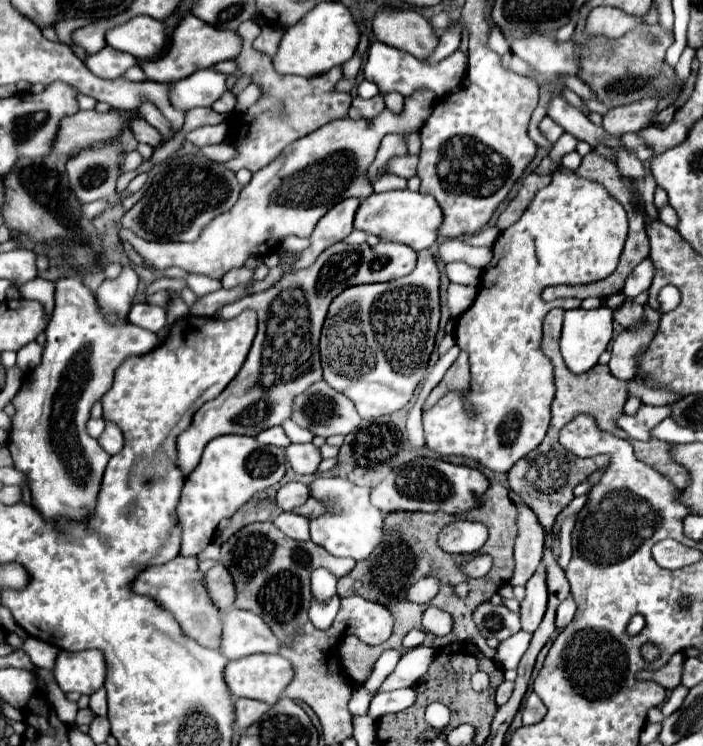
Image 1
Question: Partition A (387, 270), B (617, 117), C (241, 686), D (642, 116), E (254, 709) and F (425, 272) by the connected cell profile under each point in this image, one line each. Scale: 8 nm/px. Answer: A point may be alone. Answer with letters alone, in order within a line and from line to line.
A
B D
C
E
F

